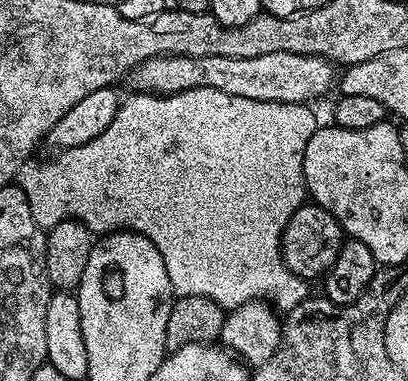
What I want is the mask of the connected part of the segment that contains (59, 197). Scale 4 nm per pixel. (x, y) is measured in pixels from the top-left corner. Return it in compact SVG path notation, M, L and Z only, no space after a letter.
M192 88L175 94L140 94L129 95L131 98L121 103L108 128L96 136L96 140L88 140L88 144L80 144L76 148L58 150L55 158L47 162L31 160L22 165L16 179L17 185L28 196L28 204L32 208L32 220L43 230L51 230L56 224L74 218L83 222L90 233L95 236L112 234L115 230L133 230L135 234L144 236L156 244L156 252L164 256L164 268L168 268L168 280L172 280L172 288L177 297L204 296L229 312L245 302L265 300L273 304L279 311L288 312L300 305L308 297L307 279L297 278L282 262L282 233L292 220L292 216L307 201L306 181L304 180L304 148L308 148L308 140L318 130L320 119L310 111L309 105L297 102L253 102L244 96L228 96L228 92L220 92L216 88Z

